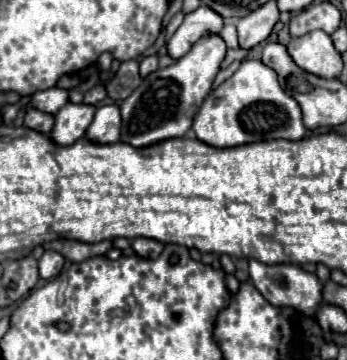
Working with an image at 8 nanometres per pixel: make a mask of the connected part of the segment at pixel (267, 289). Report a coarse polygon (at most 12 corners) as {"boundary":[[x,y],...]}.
{"boundary":[[250,260],[250,280],[278,308],[314,316],[322,282],[296,264]]}

